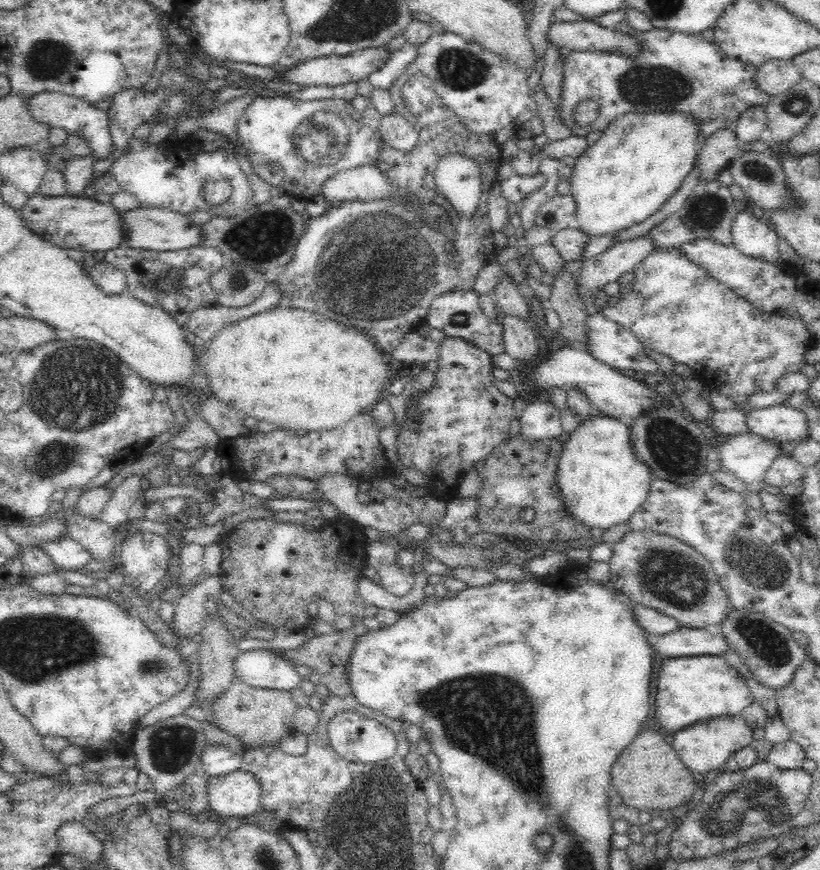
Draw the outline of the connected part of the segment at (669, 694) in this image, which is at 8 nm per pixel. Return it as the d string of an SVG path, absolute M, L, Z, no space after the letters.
M698 655L670 657L662 660L660 674L658 674L658 694L656 694L656 716L654 722L660 722L660 726L668 732L679 732L696 722L707 720L708 718L718 718L720 716L740 716L746 706L755 703L754 696L737 670L730 666L720 655Z

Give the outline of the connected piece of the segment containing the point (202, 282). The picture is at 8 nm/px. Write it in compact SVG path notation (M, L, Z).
M121 246L106 251L104 258L104 262L113 264L125 274L125 292L149 306L163 308L181 326L187 324L194 310L219 306L218 293L214 291L208 278L216 270L224 268L226 261L228 260L218 250L203 246L162 252Z

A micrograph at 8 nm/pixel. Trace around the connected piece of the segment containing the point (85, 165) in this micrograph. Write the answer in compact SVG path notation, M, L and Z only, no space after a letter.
M71 156L66 163L61 163L66 191L69 196L83 196L84 190L89 186L89 181L94 178L92 156Z

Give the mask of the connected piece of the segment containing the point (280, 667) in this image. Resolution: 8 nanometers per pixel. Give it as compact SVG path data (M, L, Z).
M248 650L239 654L234 660L234 673L250 687L286 692L300 687L302 679L291 662L268 650Z

